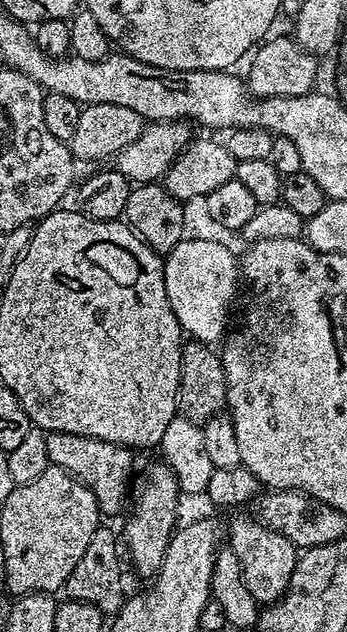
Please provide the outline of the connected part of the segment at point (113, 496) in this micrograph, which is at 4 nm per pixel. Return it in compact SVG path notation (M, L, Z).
M68 432L47 433L46 443L51 466L59 466L61 470L68 471L76 480L84 483L92 492L92 496L96 496L99 511L103 515L116 513L125 502L127 505L128 495L132 490L132 479L135 477L135 455L131 447L117 446L111 442L76 436Z

